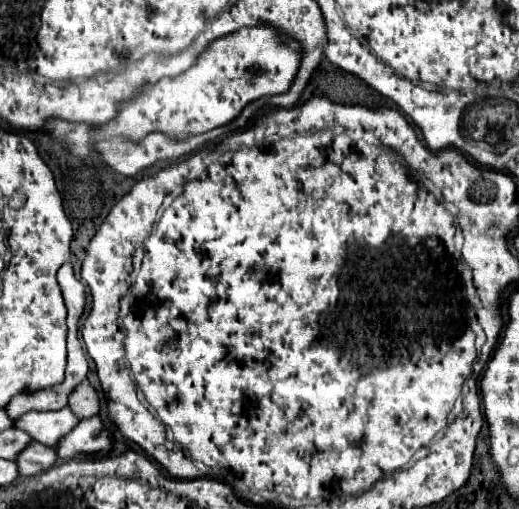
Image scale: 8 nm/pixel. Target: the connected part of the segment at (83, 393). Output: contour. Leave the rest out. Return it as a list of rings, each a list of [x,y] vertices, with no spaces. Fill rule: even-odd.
[[[88,380],[80,382],[80,386],[76,386],[76,390],[68,396],[68,408],[70,408],[80,420],[98,414],[98,410],[100,410],[98,394],[92,390],[92,386],[90,386]]]

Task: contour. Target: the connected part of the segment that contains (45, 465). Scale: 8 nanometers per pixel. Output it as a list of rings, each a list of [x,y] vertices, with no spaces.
[[[30,442],[20,456],[16,456],[16,466],[20,476],[34,476],[40,474],[44,470],[48,470],[50,466],[54,466],[56,462],[56,452],[50,446],[40,446],[40,442]]]

